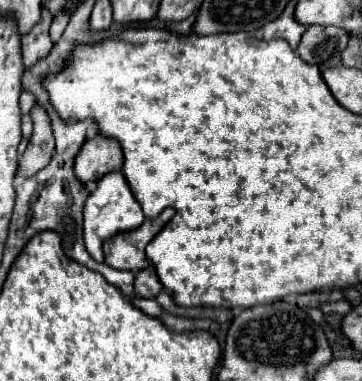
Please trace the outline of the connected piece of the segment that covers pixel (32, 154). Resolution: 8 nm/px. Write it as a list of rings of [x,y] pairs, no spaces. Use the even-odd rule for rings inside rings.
[[[35,106],[31,110],[31,118],[33,118],[33,134],[29,138],[27,150],[19,158],[19,168],[17,168],[17,176],[23,176],[23,178],[33,176],[41,168],[45,168],[45,164],[49,164],[51,152],[55,148],[47,112],[43,108]]]

